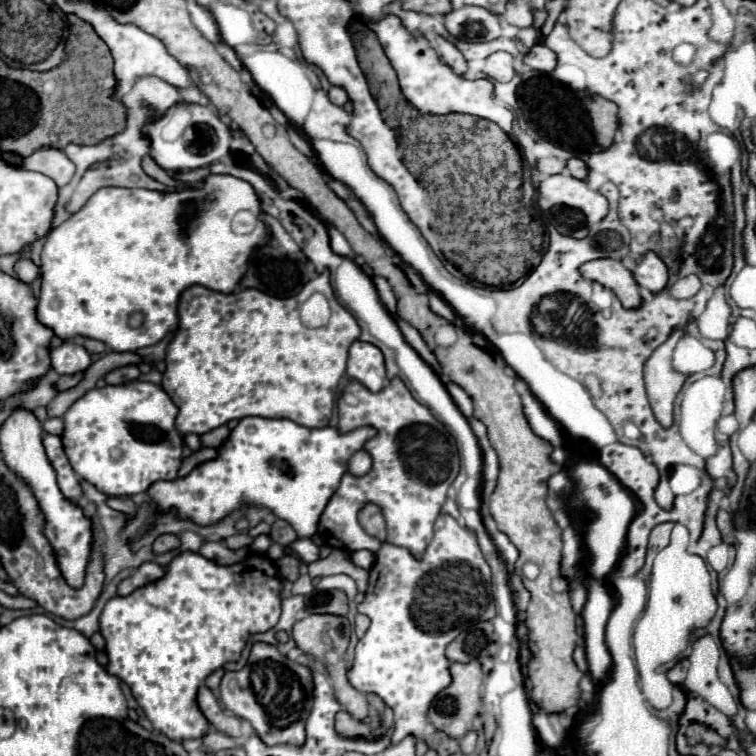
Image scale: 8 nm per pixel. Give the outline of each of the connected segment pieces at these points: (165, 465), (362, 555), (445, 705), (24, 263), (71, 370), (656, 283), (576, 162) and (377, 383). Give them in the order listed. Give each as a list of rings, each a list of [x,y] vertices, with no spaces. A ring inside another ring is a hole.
[[[129,382],[119,386],[93,388],[65,412],[65,432],[61,436],[65,454],[73,470],[107,496],[145,492],[155,480],[175,480],[183,458],[183,438],[175,428],[177,406],[165,390],[151,382]]]
[[[355,550],[355,552],[349,554],[349,560],[359,568],[369,570],[373,566],[373,562],[375,562],[375,554],[369,552],[369,550]]]
[[[469,662],[469,664],[451,664],[451,676],[453,682],[449,688],[437,694],[429,708],[429,720],[437,726],[437,730],[445,732],[451,738],[461,740],[473,726],[475,716],[481,710],[481,682],[483,682],[483,670],[479,662]]]
[[[21,258],[15,266],[15,272],[17,272],[17,278],[21,278],[23,282],[33,282],[39,274],[39,268],[31,258]]]
[[[65,342],[59,348],[51,350],[51,364],[57,374],[77,374],[89,368],[91,356],[83,346]]]
[[[647,252],[641,260],[641,264],[633,270],[633,276],[637,280],[639,286],[651,290],[653,294],[661,292],[665,286],[667,286],[667,280],[669,280],[669,274],[667,274],[667,266],[663,264],[663,260],[653,254],[653,252]]]
[[[571,158],[571,160],[567,162],[567,172],[569,172],[573,178],[585,180],[585,178],[587,178],[587,164],[585,164],[581,158]]]
[[[353,342],[349,348],[347,374],[371,392],[381,390],[385,386],[385,362],[381,350],[369,342]]]

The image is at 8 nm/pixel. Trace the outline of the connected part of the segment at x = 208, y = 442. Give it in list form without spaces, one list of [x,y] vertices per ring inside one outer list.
[[[219,426],[211,432],[205,432],[201,438],[201,446],[211,446],[211,448],[217,448],[223,444],[223,440],[229,436],[229,428],[227,426]]]

